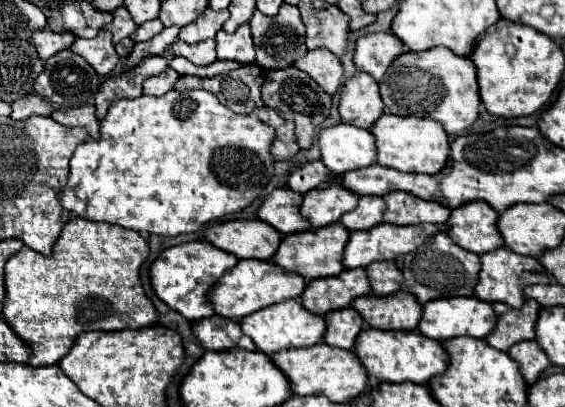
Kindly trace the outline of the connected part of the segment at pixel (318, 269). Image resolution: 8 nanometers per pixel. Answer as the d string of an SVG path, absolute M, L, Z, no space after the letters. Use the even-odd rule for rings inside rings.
M331 224L325 228L317 228L317 230L311 228L305 232L295 232L281 240L271 262L285 268L287 272L295 272L295 274L303 276L305 280L337 276L343 270L341 260L343 260L343 250L345 250L347 240L349 240L349 230L343 228L341 224Z

